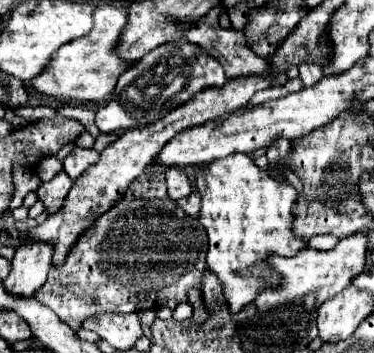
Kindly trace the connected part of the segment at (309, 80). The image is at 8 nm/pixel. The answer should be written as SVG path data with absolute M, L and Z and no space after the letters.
M308 63L308 65L300 65L300 79L304 83L304 87L312 87L318 83L318 79L324 77L322 73L322 67L316 65L316 63Z

